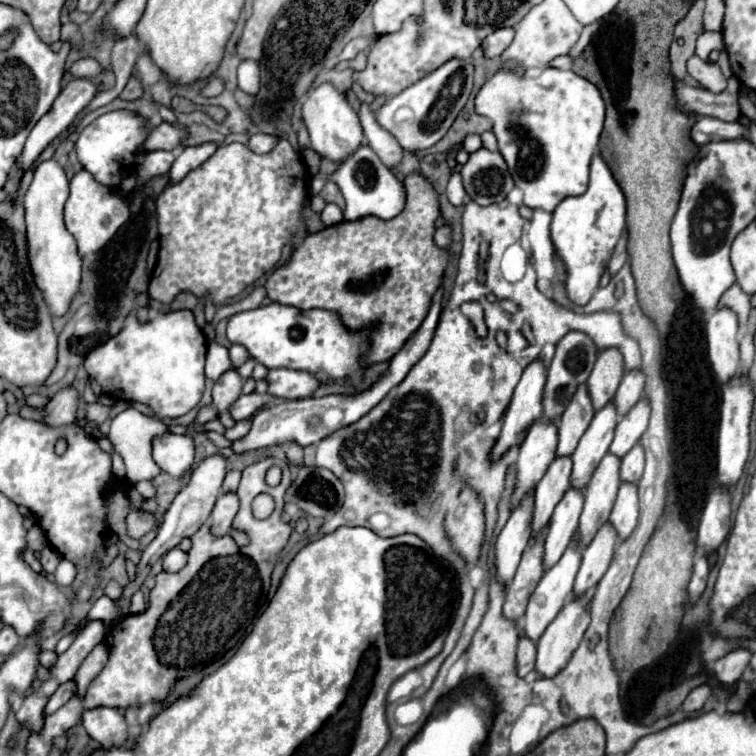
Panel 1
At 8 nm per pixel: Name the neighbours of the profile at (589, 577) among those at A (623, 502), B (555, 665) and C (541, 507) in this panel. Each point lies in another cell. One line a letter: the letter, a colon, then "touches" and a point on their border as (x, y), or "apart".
A: touches (614, 530)
B: touches (579, 597)
C: apart

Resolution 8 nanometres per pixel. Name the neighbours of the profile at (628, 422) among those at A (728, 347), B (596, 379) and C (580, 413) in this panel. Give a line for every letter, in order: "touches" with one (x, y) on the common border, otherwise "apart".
A: apart
B: apart
C: apart

